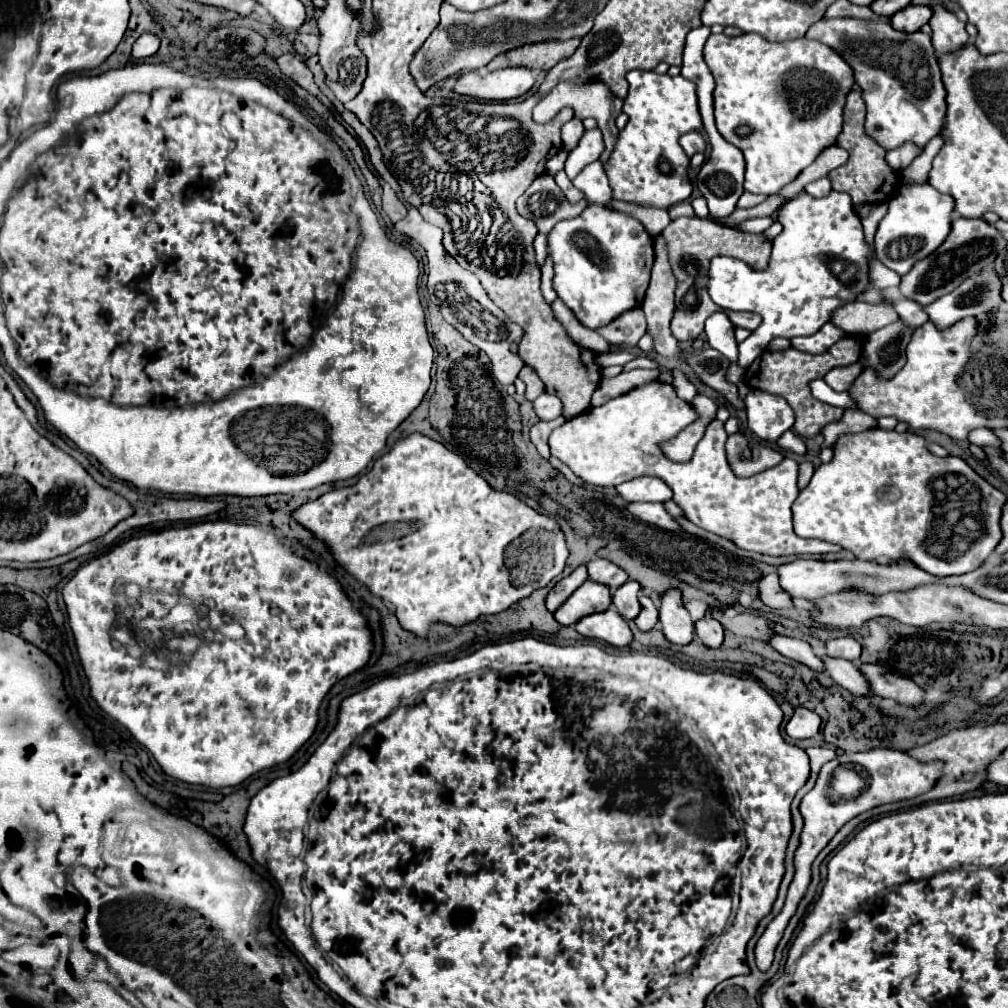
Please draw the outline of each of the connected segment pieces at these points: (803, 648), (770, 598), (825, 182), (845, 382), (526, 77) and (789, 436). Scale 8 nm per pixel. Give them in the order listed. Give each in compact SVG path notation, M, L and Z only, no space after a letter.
M771 634L769 638L769 644L783 656L787 658L793 658L813 670L821 670L823 668L823 662L819 662L819 658L813 654L813 648L803 642L803 640L797 640L797 638L789 638L789 636L781 636L781 634Z
M773 572L769 576L765 576L759 584L759 592L761 592L761 600L771 606L771 608L787 608L791 606L791 596L781 588L779 584L779 576Z
M821 178L817 182L807 184L805 186L805 192L811 194L813 198L823 198L823 196L827 196L831 192L831 182L829 182L829 178Z
M855 362L855 364L849 364L849 366L837 366L833 368L829 374L825 374L825 382L835 390L835 392L843 392L847 390L847 386L859 376L861 372L861 364Z
M511 66L493 72L481 68L461 74L455 84L455 92L479 100L505 102L527 94L533 88L533 84L535 84L535 76L531 68L525 66Z
M787 430L787 434L783 434L783 436L779 438L777 444L779 444L779 448L783 448L783 450L789 452L789 454L799 454L799 456L803 456L803 454L807 452L803 438L797 436L797 434L793 434L793 432L789 432L789 430Z

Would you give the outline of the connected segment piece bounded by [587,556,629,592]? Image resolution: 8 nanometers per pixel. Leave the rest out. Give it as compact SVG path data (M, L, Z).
M595 556L593 560L587 562L587 570L589 570L589 578L593 582L601 582L601 584L609 586L611 592L615 590L615 586L621 586L623 582L629 580L629 576L623 568L619 568L611 560L605 560L605 558L599 558L599 556Z

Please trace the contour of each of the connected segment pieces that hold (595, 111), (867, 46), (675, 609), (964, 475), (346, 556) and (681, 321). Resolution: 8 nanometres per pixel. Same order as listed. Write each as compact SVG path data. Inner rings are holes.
M591 80L591 82L583 82L583 84L561 82L534 107L532 114L535 122L544 124L553 119L562 108L571 107L575 110L575 116L582 121L590 117L595 118L597 126L603 132L603 142L605 142L601 162L607 162L607 158L615 146L615 138L619 134L619 130L615 126L615 118L621 114L621 106L623 106L623 100L617 98L601 80Z
M833 18L815 22L805 38L831 46L851 64L855 70L855 82L867 104L865 130L883 148L893 150L907 140L923 148L941 132L947 110L945 88L929 34L923 34L921 30L907 34L895 30L891 24Z
M669 588L659 604L659 622L667 640L673 644L689 644L693 640L693 622L683 604L681 590Z
M885 428L841 434L833 444L833 458L821 464L809 486L793 504L793 526L803 538L835 542L861 560L907 558L935 576L965 574L983 564L1001 540L999 514L1005 494L983 480L963 458L939 458L927 450L923 436Z
M419 432L398 440L357 484L305 502L291 518L325 542L333 558L373 596L389 602L401 628L419 638L427 638L429 628L439 622L461 628L483 614L507 610L559 576L569 556L555 518L539 514L511 492L491 488L459 454L435 440L425 440L425 434ZM513 580L527 580L527 584L517 586Z
M677 218L673 220L663 232L661 236L667 242L667 252L669 252L669 262L673 268L673 274L677 278L677 290L675 290L675 314L671 320L671 332L677 340L695 340L701 332L703 332L703 324L705 320L713 314L719 312L719 306L715 302L711 302L709 294L707 294L707 282L709 282L709 262L713 256L717 254L727 254L727 256L735 256L739 260L745 260L747 264L751 264L753 268L765 268L769 262L769 254L771 254L771 240L765 238L763 232L759 234L749 234L743 232L739 228L725 228L719 224L713 224L709 220L701 220L701 218Z

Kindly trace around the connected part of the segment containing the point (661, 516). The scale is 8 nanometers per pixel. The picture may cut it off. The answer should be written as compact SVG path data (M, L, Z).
M629 502L629 504L625 504L625 508L633 516L637 516L639 520L655 524L663 530L681 530L681 526L673 520L673 516L667 514L663 504L657 504L657 502Z

